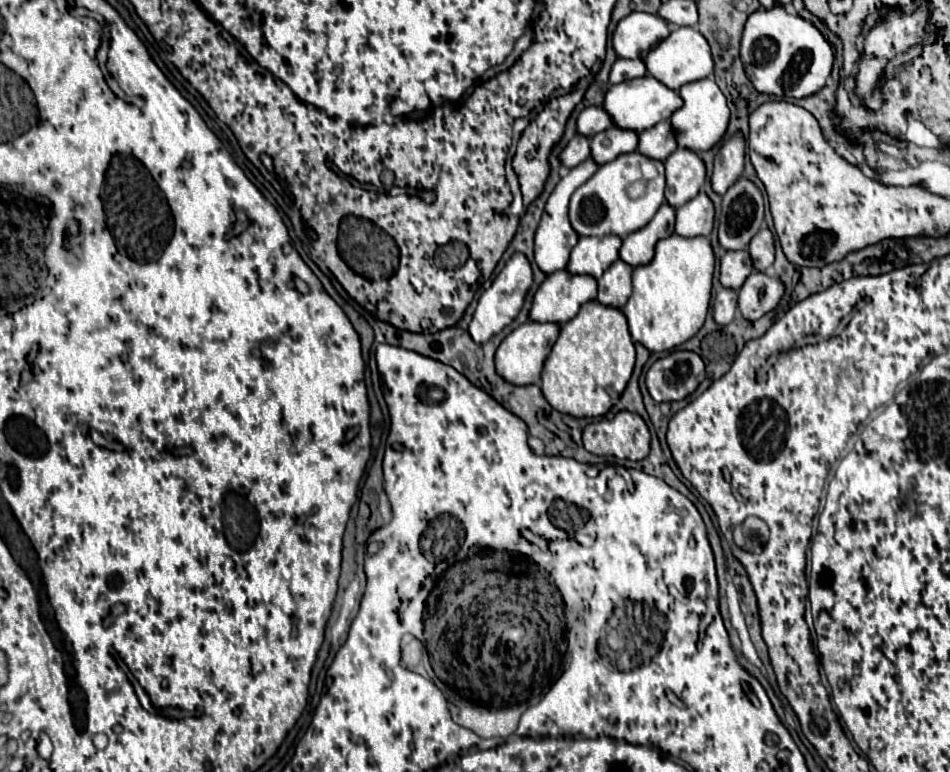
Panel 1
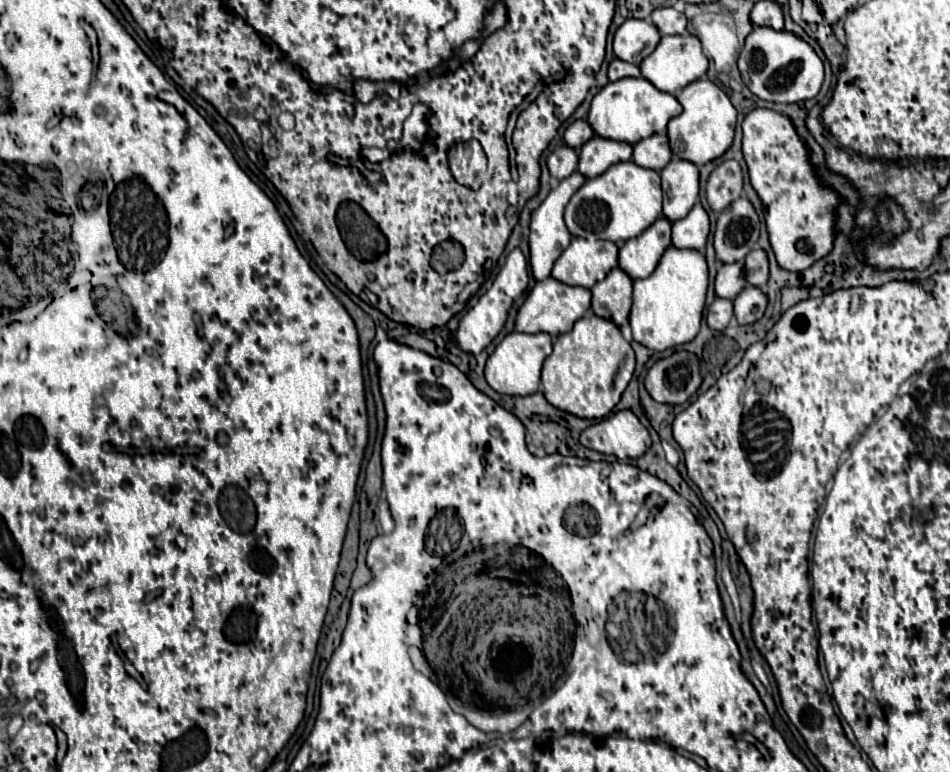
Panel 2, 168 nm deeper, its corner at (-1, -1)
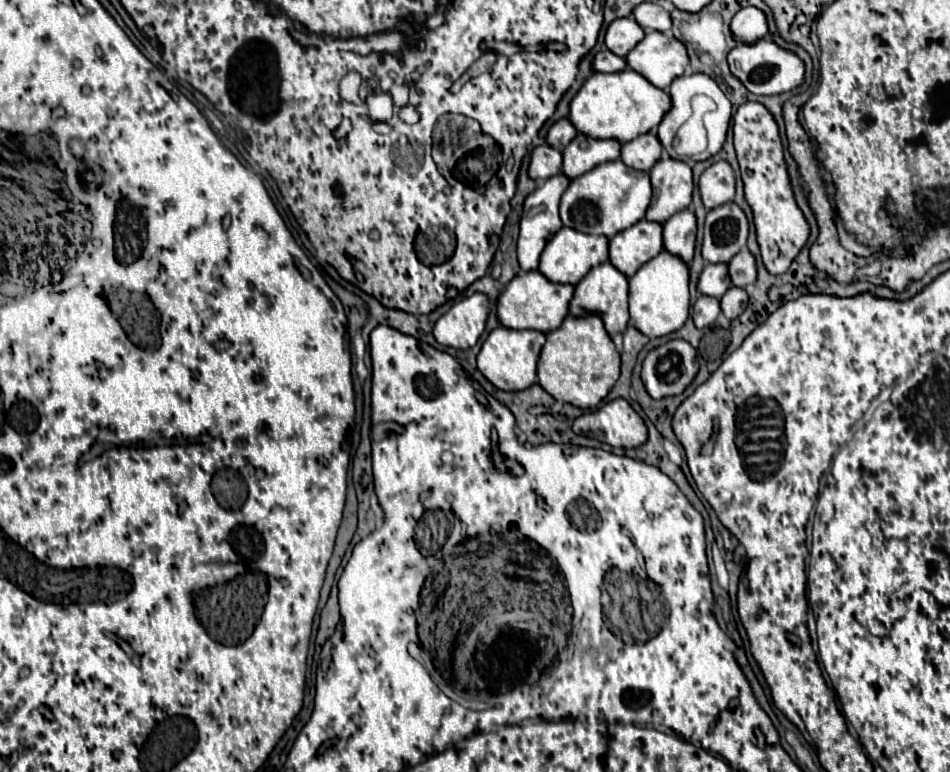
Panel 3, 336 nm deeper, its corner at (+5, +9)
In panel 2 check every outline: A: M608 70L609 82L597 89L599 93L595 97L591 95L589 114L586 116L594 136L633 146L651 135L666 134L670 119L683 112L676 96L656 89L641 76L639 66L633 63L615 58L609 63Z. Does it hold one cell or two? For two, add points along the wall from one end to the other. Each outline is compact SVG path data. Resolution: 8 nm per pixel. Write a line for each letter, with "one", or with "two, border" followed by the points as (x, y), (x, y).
A: two, border (640, 76), (619, 78), (609, 82)

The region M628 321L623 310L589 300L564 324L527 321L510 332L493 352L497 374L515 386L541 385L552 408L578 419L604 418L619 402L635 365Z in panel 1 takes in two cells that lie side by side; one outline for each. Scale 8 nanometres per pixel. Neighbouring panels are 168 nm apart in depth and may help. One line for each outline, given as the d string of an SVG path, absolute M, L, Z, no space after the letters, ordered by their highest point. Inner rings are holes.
M597 299L585 302L572 320L561 324L560 334L544 363L541 372L541 392L544 398L562 415L583 420L606 417L610 408L619 402L620 395L631 378L636 356L634 345L623 310L605 306Z
M527 321L515 328L493 352L497 374L515 386L541 385L541 372L560 334L560 327L557 322Z

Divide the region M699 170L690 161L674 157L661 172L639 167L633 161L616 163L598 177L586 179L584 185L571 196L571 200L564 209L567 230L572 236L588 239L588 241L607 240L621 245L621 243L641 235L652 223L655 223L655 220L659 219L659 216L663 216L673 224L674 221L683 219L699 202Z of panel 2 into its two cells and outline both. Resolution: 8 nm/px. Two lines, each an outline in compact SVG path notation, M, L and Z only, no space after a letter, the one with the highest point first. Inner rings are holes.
M673 157L660 172L662 216L671 224L683 219L699 202L699 170L690 161Z
M633 161L616 163L598 177L586 179L584 185L571 196L571 200L564 209L566 227L572 236L588 239L588 241L607 240L617 245L641 235L652 223L655 223L655 220L659 219L659 216L662 216L660 172L639 167Z

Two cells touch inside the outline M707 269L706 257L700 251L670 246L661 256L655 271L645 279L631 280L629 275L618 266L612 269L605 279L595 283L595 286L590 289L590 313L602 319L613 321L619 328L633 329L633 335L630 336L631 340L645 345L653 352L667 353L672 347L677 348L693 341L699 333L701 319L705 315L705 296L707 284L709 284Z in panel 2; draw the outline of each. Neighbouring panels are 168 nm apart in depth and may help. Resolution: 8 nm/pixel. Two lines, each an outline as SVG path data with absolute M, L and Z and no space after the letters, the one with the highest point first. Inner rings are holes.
M670 246L649 277L633 280L628 327L633 329L633 335L630 339L653 352L665 353L672 347L693 341L705 315L705 296L709 284L707 269L706 257L700 251Z
M615 267L602 281L591 287L590 313L613 321L617 327L629 327L633 280Z

